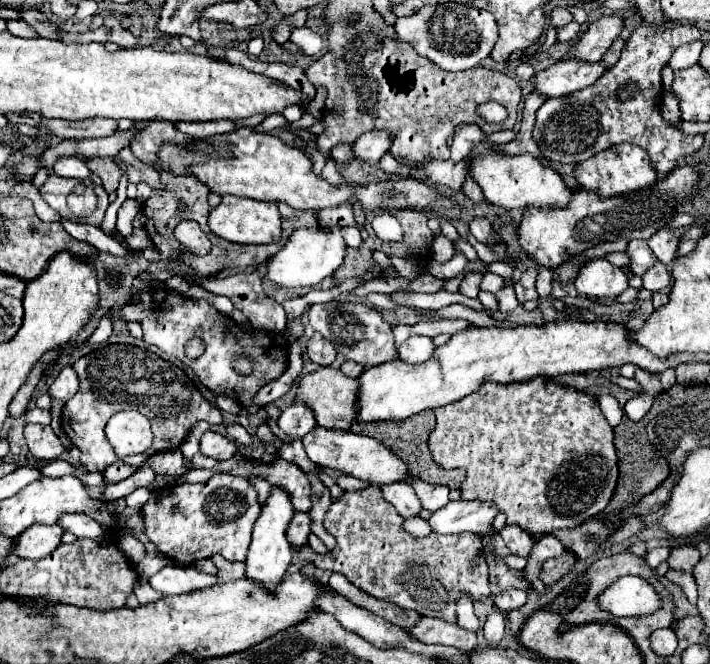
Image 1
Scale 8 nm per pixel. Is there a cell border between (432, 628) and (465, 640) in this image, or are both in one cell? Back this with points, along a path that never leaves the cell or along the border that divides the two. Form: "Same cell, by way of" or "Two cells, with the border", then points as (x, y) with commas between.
Same cell, by way of (450, 631)

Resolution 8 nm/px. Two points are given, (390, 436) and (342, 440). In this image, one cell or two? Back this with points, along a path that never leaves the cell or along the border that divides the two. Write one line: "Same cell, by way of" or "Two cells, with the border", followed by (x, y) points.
Two cells, with the border (350, 431), (355, 434), (370, 436), (384, 444), (391, 452), (395, 453), (399, 460), (402, 460), (407, 465), (412, 475)

